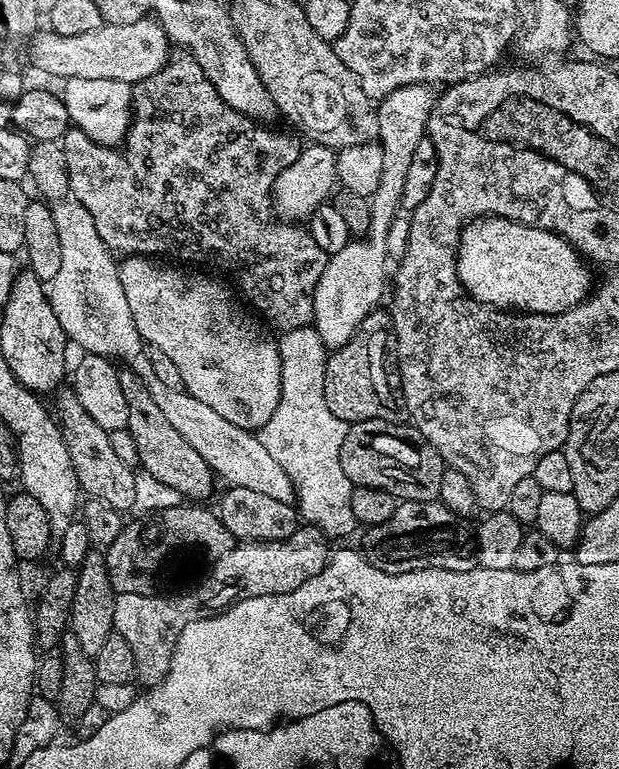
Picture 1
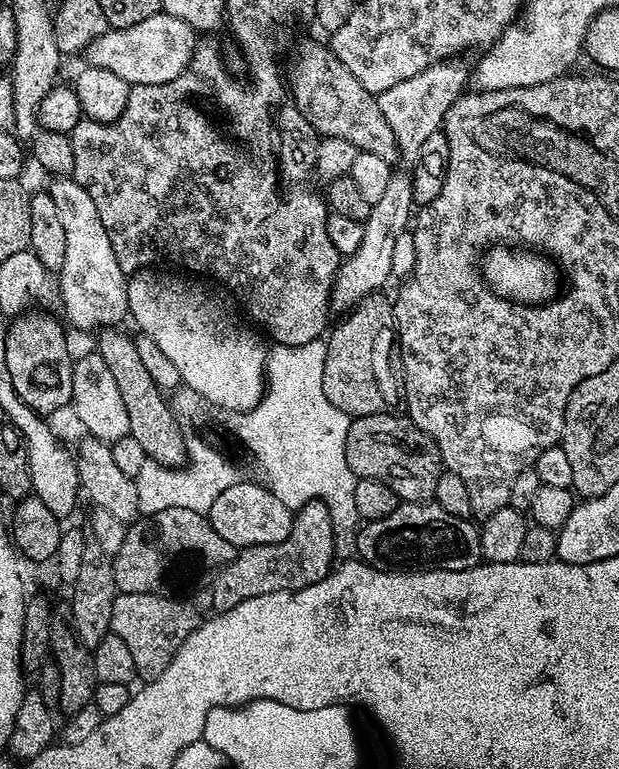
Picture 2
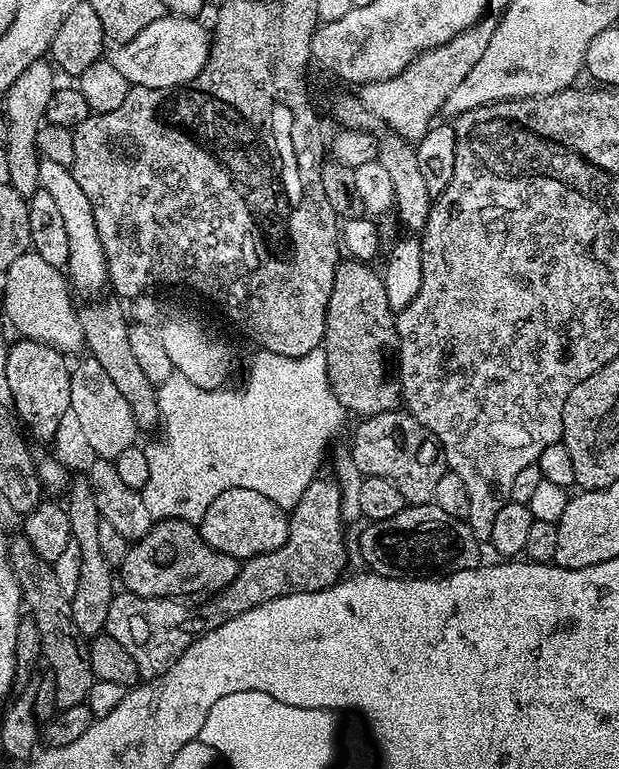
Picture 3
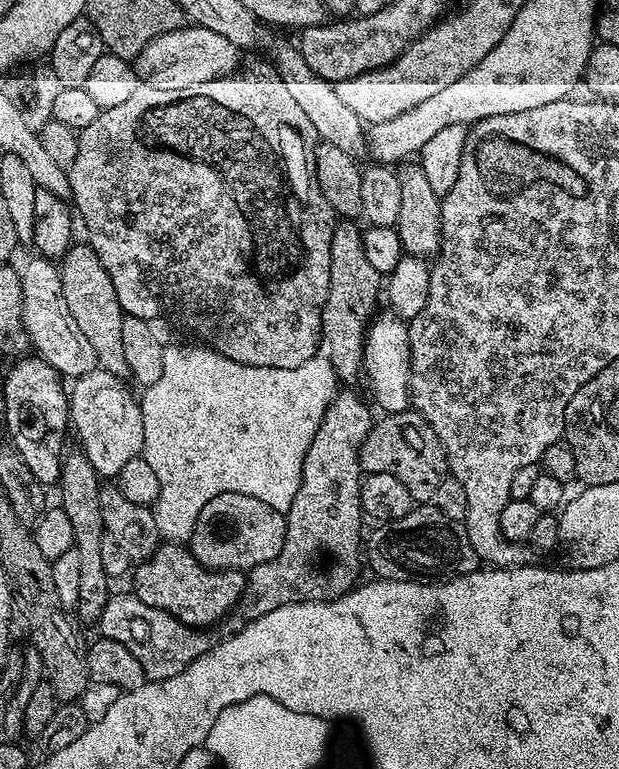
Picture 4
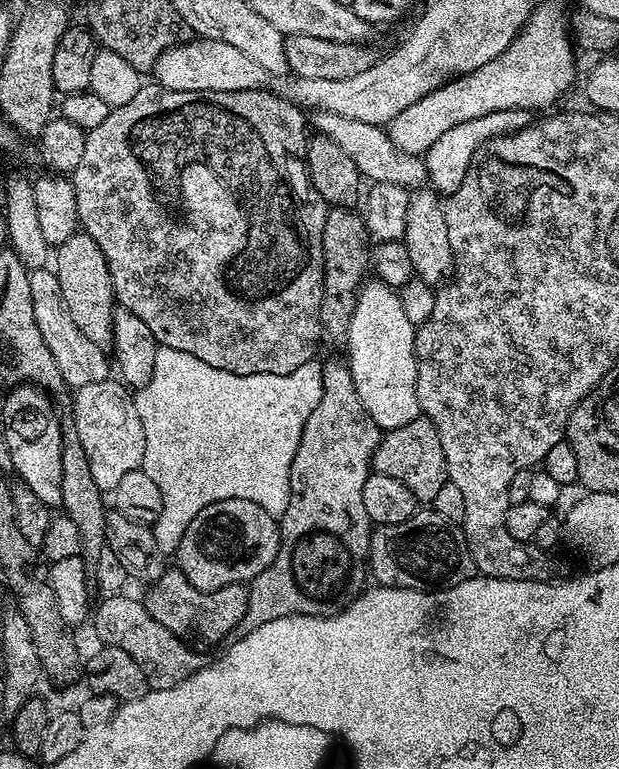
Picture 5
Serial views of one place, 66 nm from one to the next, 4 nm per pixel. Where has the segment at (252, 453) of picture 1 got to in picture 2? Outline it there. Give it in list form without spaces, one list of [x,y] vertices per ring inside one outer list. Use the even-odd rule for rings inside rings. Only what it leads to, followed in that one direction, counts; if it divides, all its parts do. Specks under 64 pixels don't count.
[[[57,176],[49,179],[46,191],[54,198],[54,206],[59,215],[60,224],[66,233],[66,262],[62,262],[62,270],[58,273],[58,300],[64,303],[64,316],[76,328],[96,328],[103,330],[109,326],[123,325],[128,316],[128,285],[126,274],[118,266],[114,258],[114,248],[110,246],[110,238],[106,226],[102,226],[102,218],[98,218],[98,209],[90,199],[90,194],[78,186],[71,176]]]

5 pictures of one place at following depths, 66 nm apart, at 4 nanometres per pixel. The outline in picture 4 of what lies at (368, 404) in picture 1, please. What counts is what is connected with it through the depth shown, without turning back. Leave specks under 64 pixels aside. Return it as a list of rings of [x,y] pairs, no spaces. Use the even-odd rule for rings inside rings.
[[[341,219],[332,231],[330,242],[330,290],[326,306],[322,306],[320,339],[326,349],[328,361],[334,366],[341,381],[361,375],[364,367],[364,337],[368,325],[377,311],[376,299],[382,296],[382,273],[374,270],[366,258],[364,236],[359,223]]]

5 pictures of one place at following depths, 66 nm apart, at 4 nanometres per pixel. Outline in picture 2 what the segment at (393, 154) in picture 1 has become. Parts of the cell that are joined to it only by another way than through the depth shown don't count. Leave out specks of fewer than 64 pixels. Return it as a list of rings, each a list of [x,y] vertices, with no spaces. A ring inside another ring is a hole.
[[[445,62],[435,64],[418,74],[414,78],[406,78],[398,82],[398,86],[390,86],[390,90],[376,96],[378,106],[386,122],[390,122],[390,130],[394,134],[394,142],[398,142],[400,160],[414,162],[430,134],[441,131],[446,110],[465,91],[464,83],[470,80],[470,72],[466,67],[456,64],[460,62]],[[400,170],[393,171],[382,198],[378,198],[378,202],[372,204],[368,219],[363,221],[362,246],[358,246],[358,250],[354,250],[354,254],[347,257],[336,272],[336,281],[332,284],[330,297],[331,307],[335,311],[337,308],[340,314],[347,313],[348,309],[356,305],[359,300],[385,287],[383,284],[392,276],[394,242],[409,227],[413,216],[412,177],[407,171],[405,173]]]

